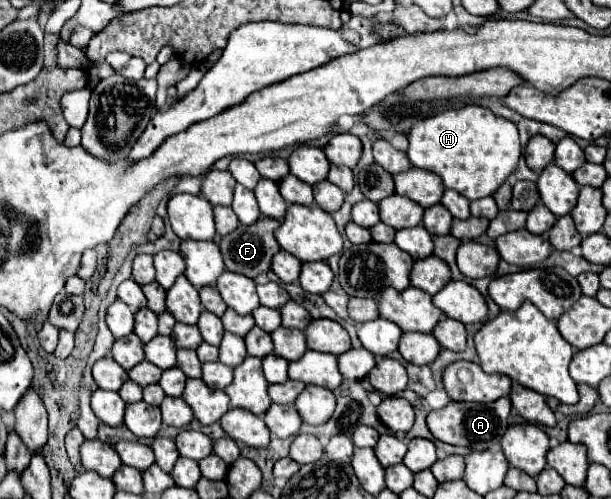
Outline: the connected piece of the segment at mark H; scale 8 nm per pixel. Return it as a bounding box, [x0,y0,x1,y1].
[407,106,521,200]

